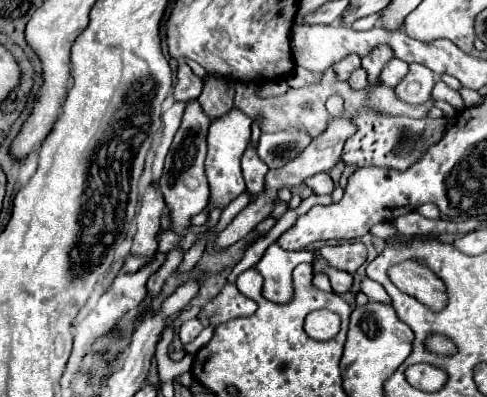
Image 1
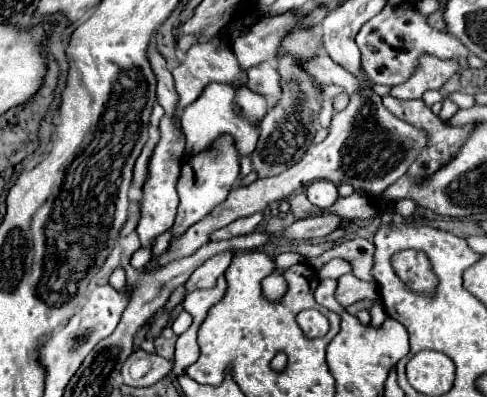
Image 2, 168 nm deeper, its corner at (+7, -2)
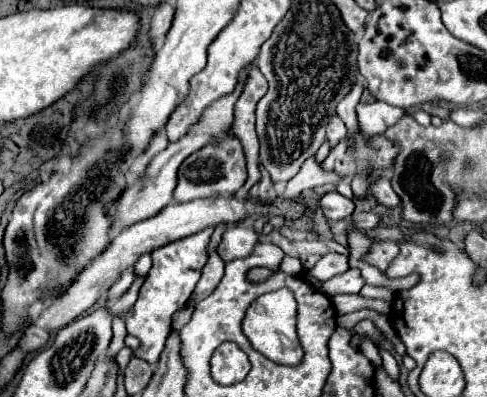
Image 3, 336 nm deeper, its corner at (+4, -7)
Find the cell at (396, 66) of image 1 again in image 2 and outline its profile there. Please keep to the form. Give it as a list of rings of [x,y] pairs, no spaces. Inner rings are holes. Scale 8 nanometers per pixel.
[[[410,3],[386,5],[374,19],[364,23],[360,33],[356,35],[356,43],[362,53],[362,71],[378,85],[400,85],[412,77],[418,67],[420,55],[434,55],[438,59],[456,59],[460,65],[468,63],[470,51],[450,35],[448,31],[440,31],[428,25],[428,15],[422,15]]]

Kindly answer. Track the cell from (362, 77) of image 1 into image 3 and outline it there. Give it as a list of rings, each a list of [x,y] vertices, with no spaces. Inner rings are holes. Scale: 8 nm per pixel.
[[[335,114],[335,116],[329,120],[329,124],[327,124],[327,138],[329,138],[331,146],[335,146],[341,138],[345,138],[345,134],[347,134],[347,126],[345,126],[343,120]]]

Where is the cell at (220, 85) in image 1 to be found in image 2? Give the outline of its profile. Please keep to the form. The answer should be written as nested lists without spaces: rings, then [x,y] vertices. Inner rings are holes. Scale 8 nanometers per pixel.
[[[210,83],[204,89],[202,97],[196,99],[180,117],[182,131],[186,133],[186,155],[196,155],[200,151],[206,151],[220,135],[230,135],[240,157],[248,157],[256,147],[258,133],[260,133],[258,123],[266,115],[266,111],[268,111],[266,99],[258,93],[252,93],[246,87],[234,89],[232,85],[224,85],[224,83]],[[234,105],[238,105],[240,109],[238,113],[234,111]]]

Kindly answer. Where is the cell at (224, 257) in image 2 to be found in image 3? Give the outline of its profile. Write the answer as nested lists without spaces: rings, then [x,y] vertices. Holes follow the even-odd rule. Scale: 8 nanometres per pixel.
[[[229,226],[217,248],[217,254],[221,256],[223,262],[247,258],[253,252],[257,242],[259,242],[259,236],[251,226]]]

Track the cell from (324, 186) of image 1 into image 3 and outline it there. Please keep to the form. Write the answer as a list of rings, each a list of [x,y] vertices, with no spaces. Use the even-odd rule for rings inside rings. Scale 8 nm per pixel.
[[[327,192],[321,196],[319,200],[319,206],[325,214],[327,220],[343,220],[343,218],[349,218],[353,214],[353,200],[341,196],[339,192]]]

